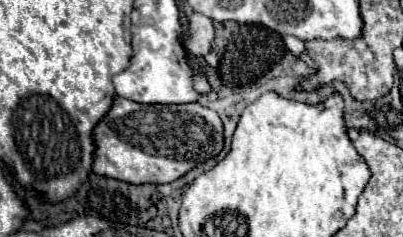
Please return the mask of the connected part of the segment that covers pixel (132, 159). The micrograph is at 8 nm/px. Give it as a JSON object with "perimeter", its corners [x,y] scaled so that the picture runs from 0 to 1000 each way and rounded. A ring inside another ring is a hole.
{"perimeter":[[[288,414],[273,473],[258,506],[233,540],[233,726],[303,759],[318,776],[422,776],[452,751],[462,726],[486,709],[491,692],[536,667],[556,616],[556,532],[546,489],[496,447],[491,430],[471,439],[342,439],[313,414]]]}

